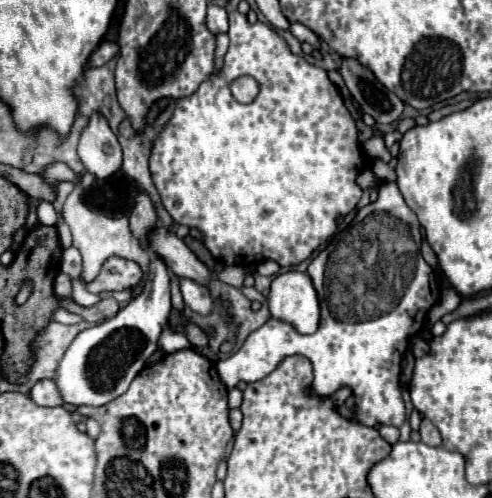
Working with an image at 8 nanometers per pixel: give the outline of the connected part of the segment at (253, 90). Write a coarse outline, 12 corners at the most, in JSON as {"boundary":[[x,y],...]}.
{"boundary":[[250,77],[232,83],[232,95],[240,103],[252,103],[258,83]]}

